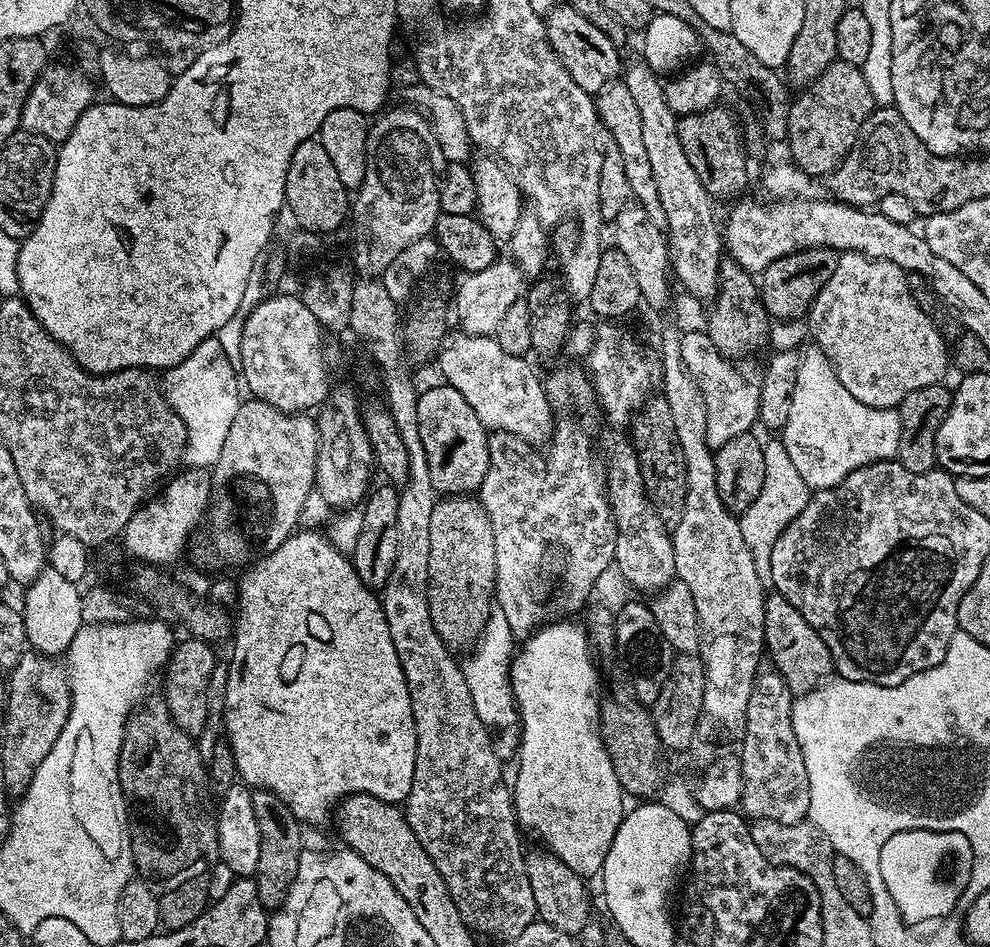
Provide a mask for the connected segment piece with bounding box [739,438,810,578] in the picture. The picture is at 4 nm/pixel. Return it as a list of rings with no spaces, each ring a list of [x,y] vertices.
[[[783,439],[767,441],[763,452],[764,476],[763,486],[758,498],[751,503],[739,517],[742,538],[745,539],[747,549],[754,560],[755,569],[761,578],[771,575],[770,557],[773,554],[774,544],[777,542],[785,523],[793,519],[798,511],[798,505],[807,499],[810,489],[798,470],[794,461],[786,450]]]

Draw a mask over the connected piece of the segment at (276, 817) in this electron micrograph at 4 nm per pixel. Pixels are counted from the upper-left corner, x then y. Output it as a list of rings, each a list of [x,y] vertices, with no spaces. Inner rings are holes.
[[[256,790],[252,793],[254,802],[254,818],[258,818],[258,834],[260,845],[258,846],[258,866],[254,873],[256,882],[256,899],[268,910],[275,910],[284,903],[286,894],[298,874],[298,862],[300,854],[305,847],[304,836],[300,833],[301,821],[295,814],[278,798],[278,794],[267,790]]]

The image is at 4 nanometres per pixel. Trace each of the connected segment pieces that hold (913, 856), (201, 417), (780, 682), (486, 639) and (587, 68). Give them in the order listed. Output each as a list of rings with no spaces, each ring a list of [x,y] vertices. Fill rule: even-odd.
[[[915,828],[914,830],[906,830],[886,838],[880,855],[882,882],[886,882],[888,899],[898,906],[905,924],[920,924],[922,918],[938,918],[940,916],[948,918],[952,916],[952,907],[957,907],[958,904],[957,889],[954,890],[950,885],[943,884],[942,881],[936,879],[940,876],[940,867],[943,866],[944,859],[947,856],[957,856],[957,866],[967,869],[970,864],[969,857],[971,857],[971,854],[970,842],[957,832],[941,832],[935,828]]]
[[[213,338],[203,340],[186,359],[167,369],[163,376],[164,397],[182,418],[188,431],[187,463],[192,466],[216,464],[218,454],[222,454],[222,446],[226,443],[226,433],[234,422],[234,414],[238,414],[242,403],[242,384],[238,379],[237,365],[226,358],[226,350],[219,339]]]
[[[768,666],[757,672],[750,694],[750,706],[746,706],[742,733],[744,752],[739,753],[742,790],[738,804],[745,817],[783,824],[798,824],[808,820],[810,778],[806,774],[806,762],[792,725],[793,699],[787,682],[775,668]]]
[[[493,607],[484,632],[477,638],[472,657],[463,661],[462,667],[466,686],[470,686],[470,698],[474,698],[474,710],[478,710],[478,718],[497,737],[515,741],[518,736],[518,709],[510,691],[510,657],[513,655],[514,637],[510,630],[510,622],[506,622],[506,614],[500,607]],[[500,735],[500,736],[499,736]]]
[[[560,2],[543,17],[544,27],[548,30],[548,41],[554,54],[566,66],[566,74],[582,86],[582,90],[599,94],[621,75],[620,52],[616,49],[616,40],[608,36],[590,18],[578,14],[571,3]]]

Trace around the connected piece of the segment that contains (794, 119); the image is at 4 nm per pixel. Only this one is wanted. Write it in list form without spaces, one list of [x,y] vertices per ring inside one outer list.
[[[839,58],[833,60],[817,80],[803,89],[800,97],[791,101],[788,109],[788,152],[791,163],[801,168],[807,176],[827,177],[841,164],[857,136],[860,135],[874,103],[866,78],[855,64]]]

